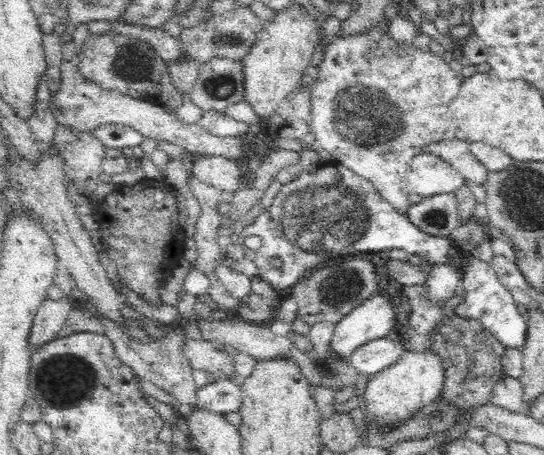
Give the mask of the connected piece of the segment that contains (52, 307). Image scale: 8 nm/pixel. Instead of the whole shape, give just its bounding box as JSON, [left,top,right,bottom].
[28,295,75,346]

